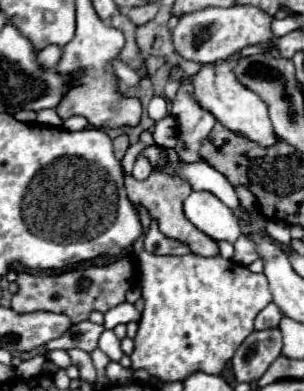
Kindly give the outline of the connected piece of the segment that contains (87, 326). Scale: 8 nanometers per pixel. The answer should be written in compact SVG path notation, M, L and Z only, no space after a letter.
M81 321L77 325L73 325L65 335L61 335L59 339L53 339L47 343L49 349L83 349L87 353L91 353L97 347L99 335L105 331L103 325L95 325L91 321Z

